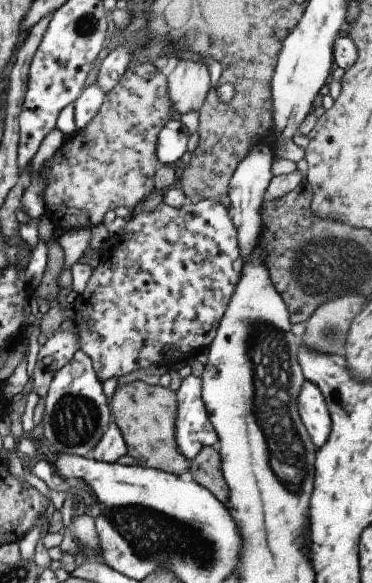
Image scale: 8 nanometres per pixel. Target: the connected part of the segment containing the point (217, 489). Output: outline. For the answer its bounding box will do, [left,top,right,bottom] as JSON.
[187,446,229,505]

